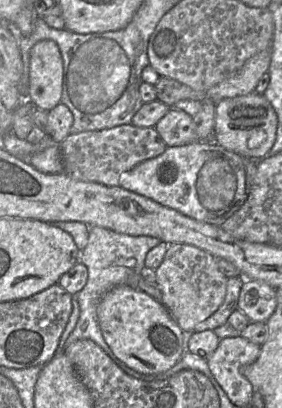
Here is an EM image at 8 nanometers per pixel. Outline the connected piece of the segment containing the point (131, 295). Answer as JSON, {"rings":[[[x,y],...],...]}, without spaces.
{"rings":[[[128,285],[110,289],[97,307],[102,335],[113,353],[129,368],[142,374],[169,370],[186,351],[186,333],[160,301]]]}

